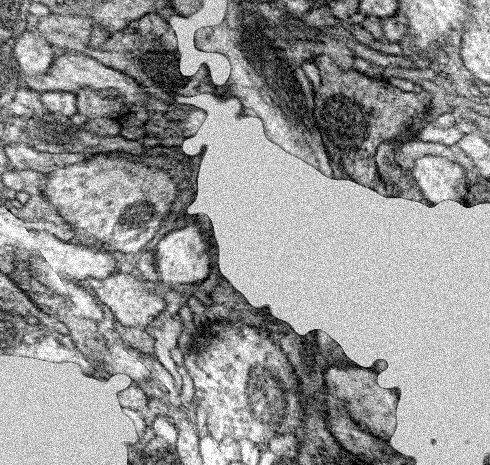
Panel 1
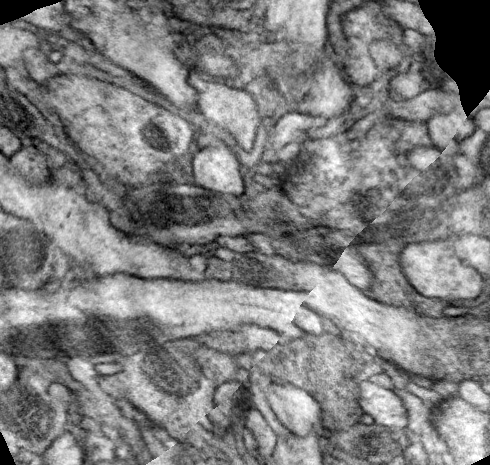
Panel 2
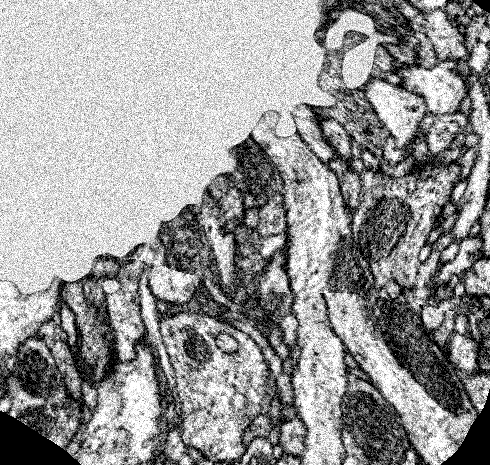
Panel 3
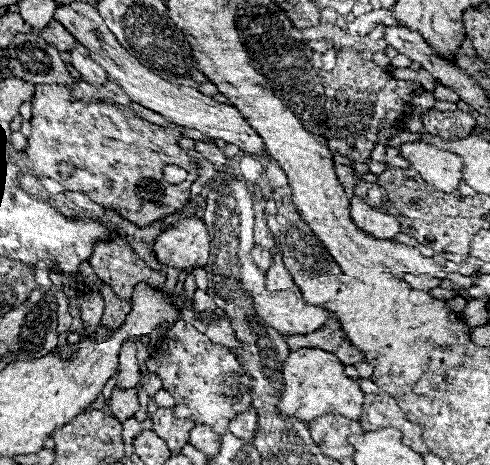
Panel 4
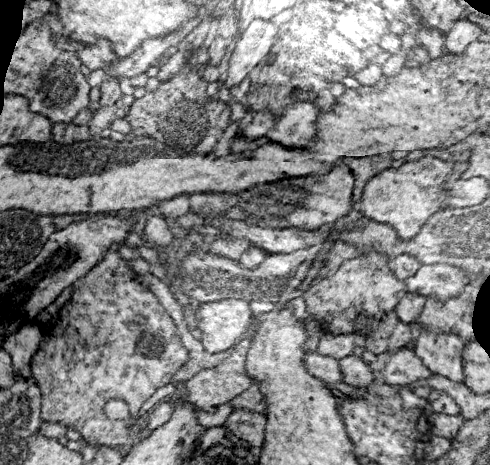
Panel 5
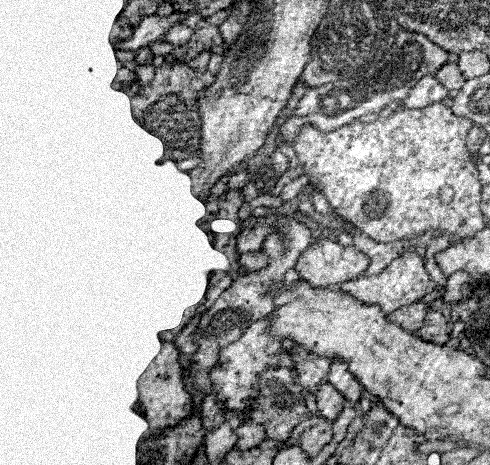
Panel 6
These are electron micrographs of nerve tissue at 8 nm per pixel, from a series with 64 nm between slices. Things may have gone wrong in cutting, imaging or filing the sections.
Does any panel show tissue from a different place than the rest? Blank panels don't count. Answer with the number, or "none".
none

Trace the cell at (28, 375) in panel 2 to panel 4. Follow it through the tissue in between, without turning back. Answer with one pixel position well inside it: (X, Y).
(303, 14)

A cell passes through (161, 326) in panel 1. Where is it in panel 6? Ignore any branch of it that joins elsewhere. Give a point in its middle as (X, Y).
(346, 383)

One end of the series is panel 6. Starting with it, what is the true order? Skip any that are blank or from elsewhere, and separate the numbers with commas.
6, 5, 4, 3, 2, 1

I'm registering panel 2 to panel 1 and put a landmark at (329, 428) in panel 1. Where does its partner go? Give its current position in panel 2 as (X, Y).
(464, 232)

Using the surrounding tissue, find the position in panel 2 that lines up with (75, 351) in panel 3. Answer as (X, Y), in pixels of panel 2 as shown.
(226, 34)

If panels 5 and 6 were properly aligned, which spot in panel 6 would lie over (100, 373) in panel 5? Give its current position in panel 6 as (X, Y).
(419, 170)

